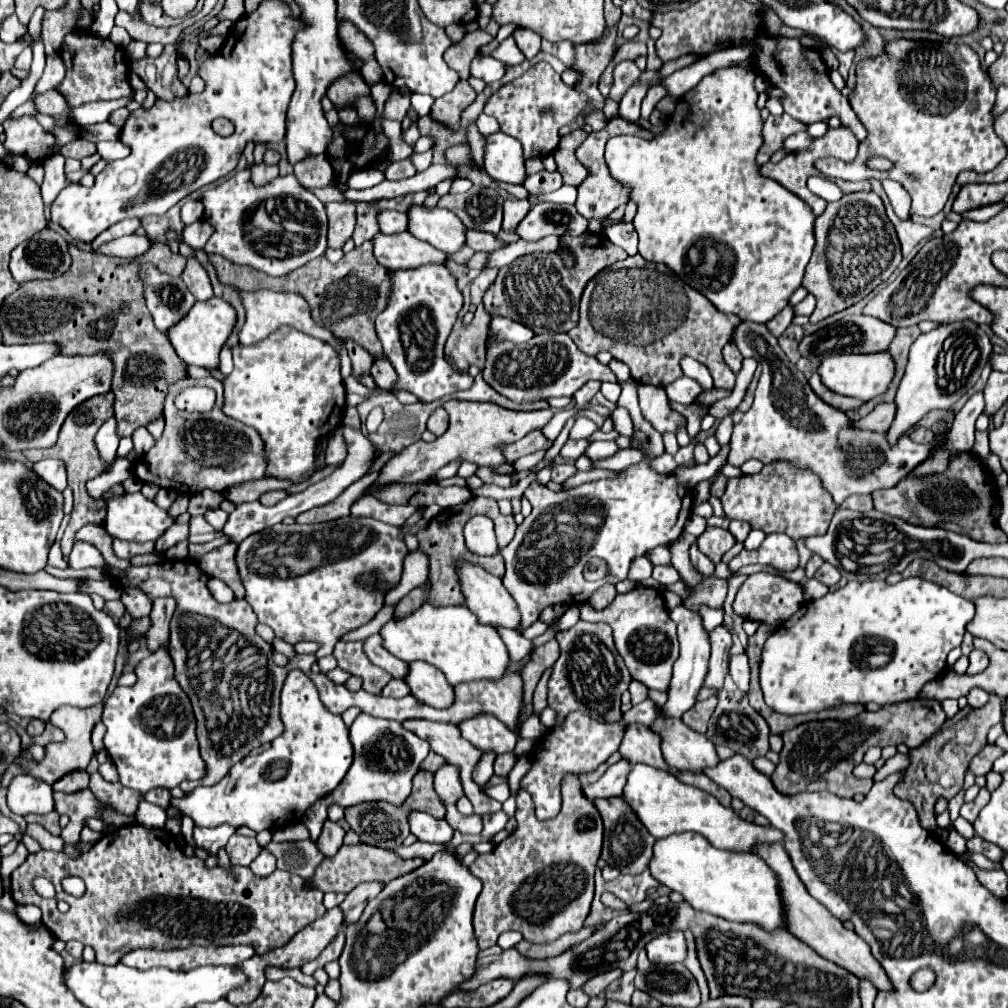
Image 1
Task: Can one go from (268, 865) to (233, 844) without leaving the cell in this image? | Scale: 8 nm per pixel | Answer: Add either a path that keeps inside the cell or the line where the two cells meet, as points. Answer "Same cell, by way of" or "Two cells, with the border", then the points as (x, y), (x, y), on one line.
Two cells, with the border (249, 867), (249, 865), (258, 857), (258, 854), (263, 849)

